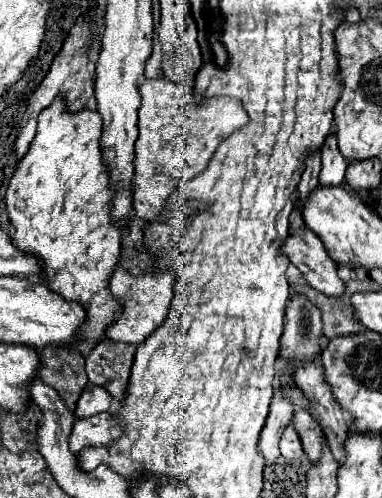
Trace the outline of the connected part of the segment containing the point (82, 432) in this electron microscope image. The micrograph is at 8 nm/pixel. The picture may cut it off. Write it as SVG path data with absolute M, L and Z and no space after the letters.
M111 412L79 418L75 420L75 428L71 432L71 452L81 452L85 446L105 446L119 436L121 426L115 418L111 418Z

